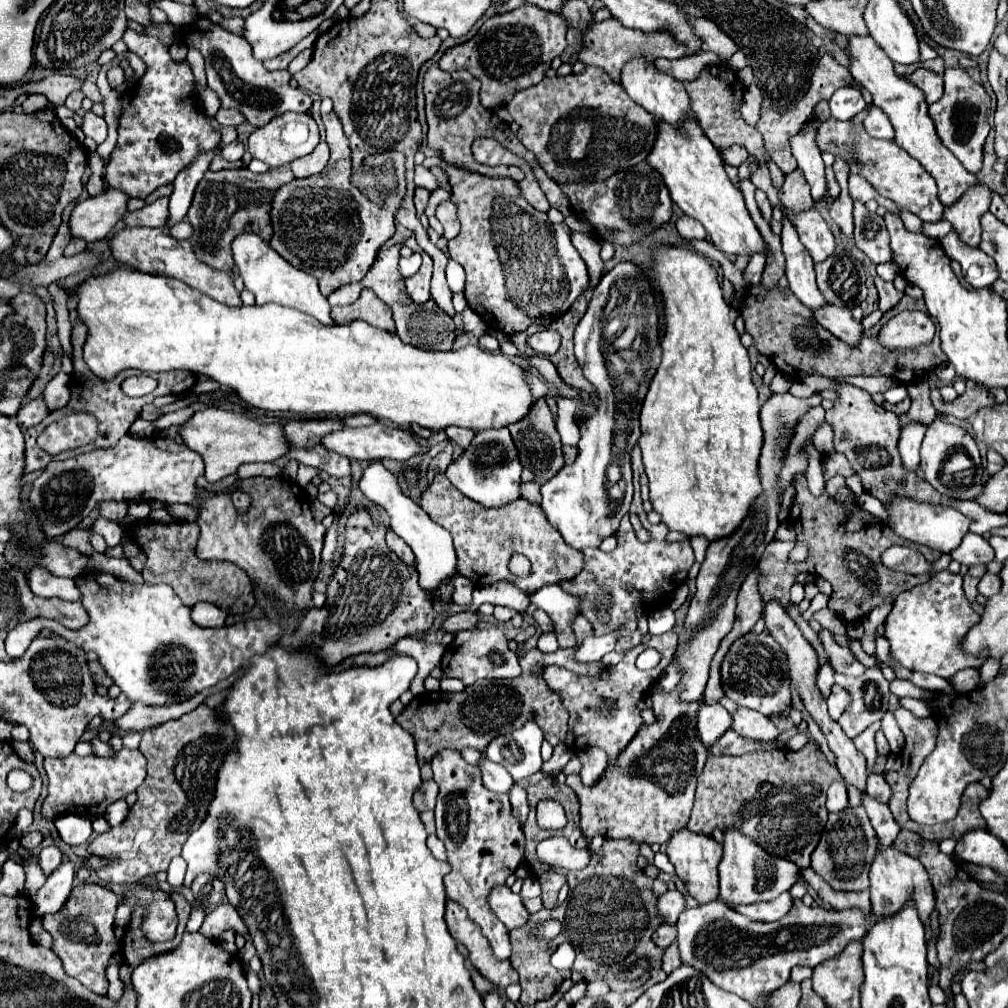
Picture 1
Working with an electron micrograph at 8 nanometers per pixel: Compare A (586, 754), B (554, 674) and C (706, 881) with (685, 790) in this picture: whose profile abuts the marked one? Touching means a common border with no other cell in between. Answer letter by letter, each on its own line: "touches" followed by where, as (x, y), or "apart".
A: touches (595, 782)
B: touches (625, 746)
C: touches (675, 830)

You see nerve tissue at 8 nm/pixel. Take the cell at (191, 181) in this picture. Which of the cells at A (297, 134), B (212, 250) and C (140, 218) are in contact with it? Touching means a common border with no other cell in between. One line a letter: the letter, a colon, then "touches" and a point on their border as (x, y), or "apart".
A: apart
B: touches (194, 191)
C: touches (168, 212)

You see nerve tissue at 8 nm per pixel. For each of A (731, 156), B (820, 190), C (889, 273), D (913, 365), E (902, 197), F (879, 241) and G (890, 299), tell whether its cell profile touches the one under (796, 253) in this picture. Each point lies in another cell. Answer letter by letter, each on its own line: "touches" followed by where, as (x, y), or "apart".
A: apart
B: apart
C: apart
D: touches (800, 300)
E: apart
F: apart
G: apart

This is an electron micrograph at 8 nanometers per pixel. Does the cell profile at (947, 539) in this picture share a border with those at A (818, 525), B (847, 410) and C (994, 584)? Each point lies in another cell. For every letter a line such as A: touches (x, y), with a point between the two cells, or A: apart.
A: touches (891, 529)
B: touches (913, 498)
C: apart

